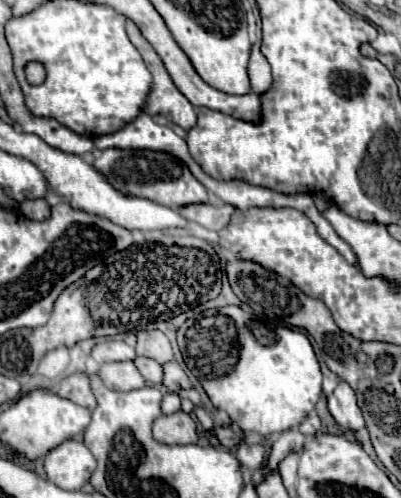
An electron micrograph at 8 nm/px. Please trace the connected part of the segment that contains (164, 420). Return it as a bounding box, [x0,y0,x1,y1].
[153,412,197,446]

